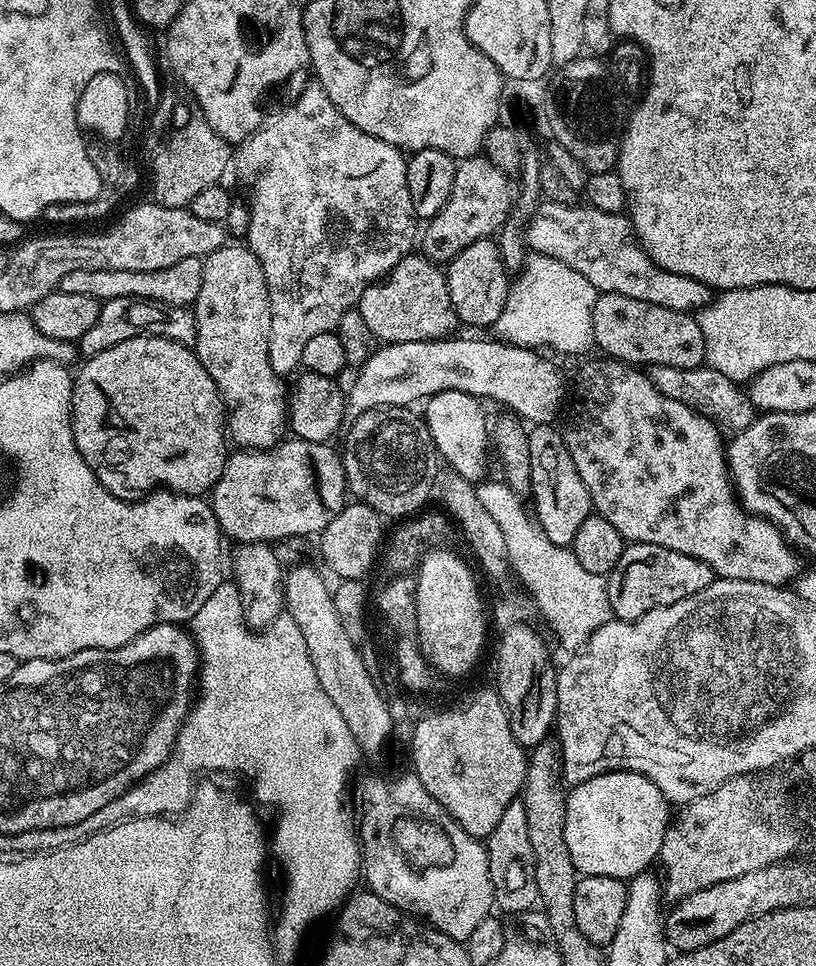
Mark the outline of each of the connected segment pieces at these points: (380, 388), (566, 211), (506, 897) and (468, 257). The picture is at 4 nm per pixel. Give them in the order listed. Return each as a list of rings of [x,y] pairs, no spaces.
[[[458,337],[379,345],[370,358],[359,365],[356,378],[348,386],[339,433],[347,435],[350,426],[368,409],[407,407],[446,390],[468,393],[479,400],[490,398],[536,426],[554,422],[566,398],[566,384],[564,388],[562,374],[550,359],[521,344]]]
[[[541,202],[536,205],[536,209],[530,213],[527,220],[528,225],[523,225],[522,228],[527,247],[543,256],[558,258],[558,262],[566,262],[566,266],[570,266],[570,270],[578,270],[578,274],[582,274],[582,278],[586,278],[586,282],[590,282],[590,286],[594,286],[597,293],[626,294],[626,298],[654,302],[654,306],[666,306],[666,310],[691,313],[705,308],[712,301],[713,289],[694,278],[686,278],[682,274],[664,270],[662,266],[658,266],[658,262],[650,258],[650,254],[646,254],[646,250],[640,245],[632,230],[632,222],[627,215],[606,214],[606,210],[598,210],[580,202],[574,204]]]
[[[517,798],[506,806],[506,814],[498,821],[498,826],[486,837],[490,878],[494,904],[501,913],[515,914],[537,907],[540,895],[536,881],[534,846],[530,846],[530,826],[526,826],[526,806],[523,799]]]
[[[495,239],[470,242],[466,250],[447,261],[446,275],[450,302],[461,325],[473,324],[476,328],[488,328],[491,324],[501,323],[504,308],[508,304],[510,274],[502,262],[500,245]]]

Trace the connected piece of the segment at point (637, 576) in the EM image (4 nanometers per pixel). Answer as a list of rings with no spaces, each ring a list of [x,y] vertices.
[[[629,543],[618,566],[607,575],[610,606],[618,620],[637,620],[655,608],[670,606],[690,594],[698,594],[707,584],[712,583],[714,573],[706,562],[690,558],[690,554],[678,554],[678,550],[666,550],[666,546]]]

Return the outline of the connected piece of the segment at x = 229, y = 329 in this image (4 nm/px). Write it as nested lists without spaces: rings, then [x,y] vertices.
[[[228,242],[224,247],[214,250],[208,256],[203,257],[204,269],[202,270],[202,290],[198,290],[198,298],[194,305],[196,314],[196,343],[194,351],[196,357],[202,362],[202,366],[206,366],[206,370],[210,374],[210,378],[214,378],[214,386],[218,386],[220,396],[224,400],[226,409],[226,432],[233,441],[237,440],[241,449],[266,449],[274,448],[280,441],[283,441],[288,428],[288,392],[286,391],[285,381],[270,366],[270,358],[268,357],[268,343],[270,342],[270,302],[268,301],[268,287],[266,286],[266,278],[262,266],[258,262],[258,258],[251,250],[240,242]]]

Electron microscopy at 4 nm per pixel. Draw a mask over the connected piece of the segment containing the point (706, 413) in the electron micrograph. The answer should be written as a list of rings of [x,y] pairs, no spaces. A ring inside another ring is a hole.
[[[674,366],[653,367],[650,375],[654,386],[662,390],[670,398],[683,404],[689,404],[695,412],[711,420],[717,428],[735,434],[746,430],[758,415],[758,409],[753,406],[747,391],[737,381],[726,378],[726,374],[718,374],[718,370],[707,366],[682,370]]]

